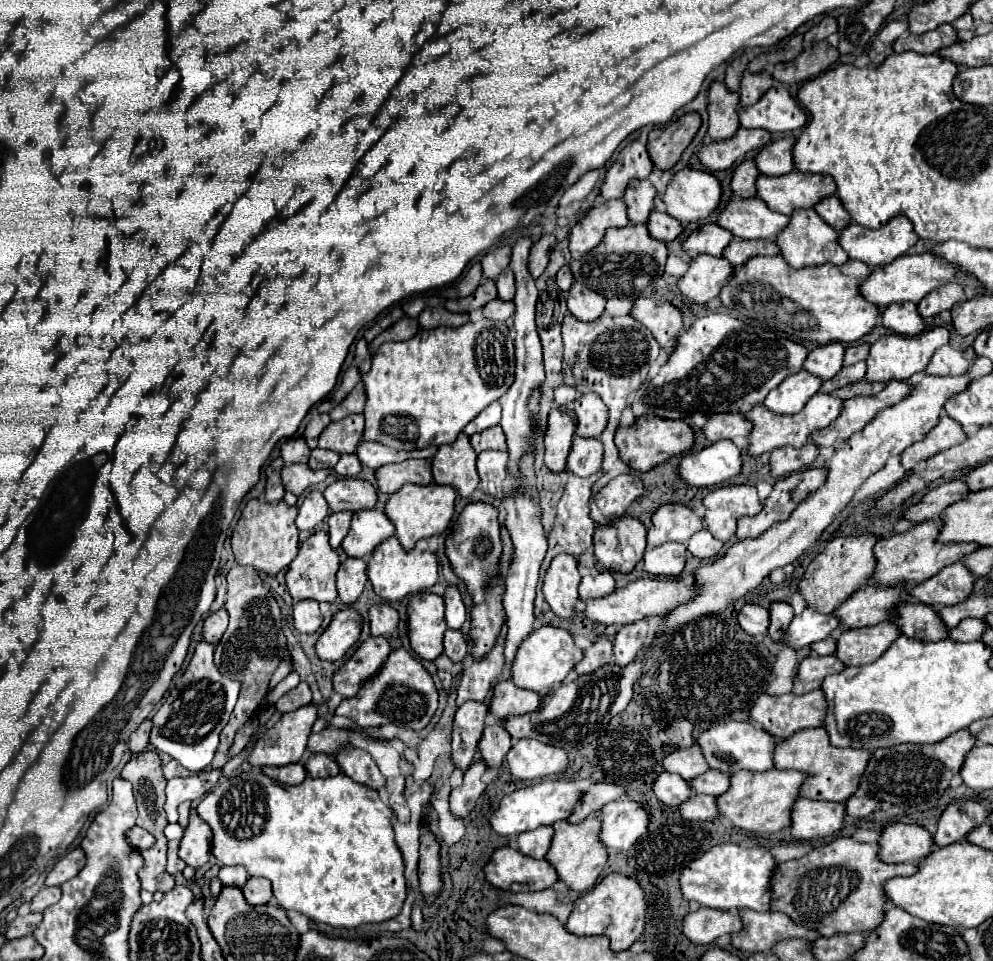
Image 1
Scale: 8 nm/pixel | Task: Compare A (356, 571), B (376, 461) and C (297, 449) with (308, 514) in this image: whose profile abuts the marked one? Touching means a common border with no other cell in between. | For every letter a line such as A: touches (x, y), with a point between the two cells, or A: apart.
A: apart
B: apart
C: apart

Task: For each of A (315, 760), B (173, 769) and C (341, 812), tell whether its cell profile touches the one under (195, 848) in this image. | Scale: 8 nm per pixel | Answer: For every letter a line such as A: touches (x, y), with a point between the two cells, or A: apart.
A: apart
B: apart
C: touches (210, 830)

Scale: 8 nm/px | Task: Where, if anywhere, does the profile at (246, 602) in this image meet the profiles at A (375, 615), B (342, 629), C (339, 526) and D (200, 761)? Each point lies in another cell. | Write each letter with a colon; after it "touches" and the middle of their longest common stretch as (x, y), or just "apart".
A: apart
B: apart
C: apart
D: touches (234, 705)

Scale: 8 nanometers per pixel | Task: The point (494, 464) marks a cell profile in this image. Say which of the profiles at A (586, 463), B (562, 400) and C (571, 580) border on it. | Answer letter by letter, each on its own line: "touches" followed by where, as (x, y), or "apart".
A: apart
B: apart
C: apart

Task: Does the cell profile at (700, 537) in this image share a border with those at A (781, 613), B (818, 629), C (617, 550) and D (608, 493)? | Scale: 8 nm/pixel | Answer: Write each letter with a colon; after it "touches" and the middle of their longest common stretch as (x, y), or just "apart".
A: apart
B: apart
C: apart
D: apart

